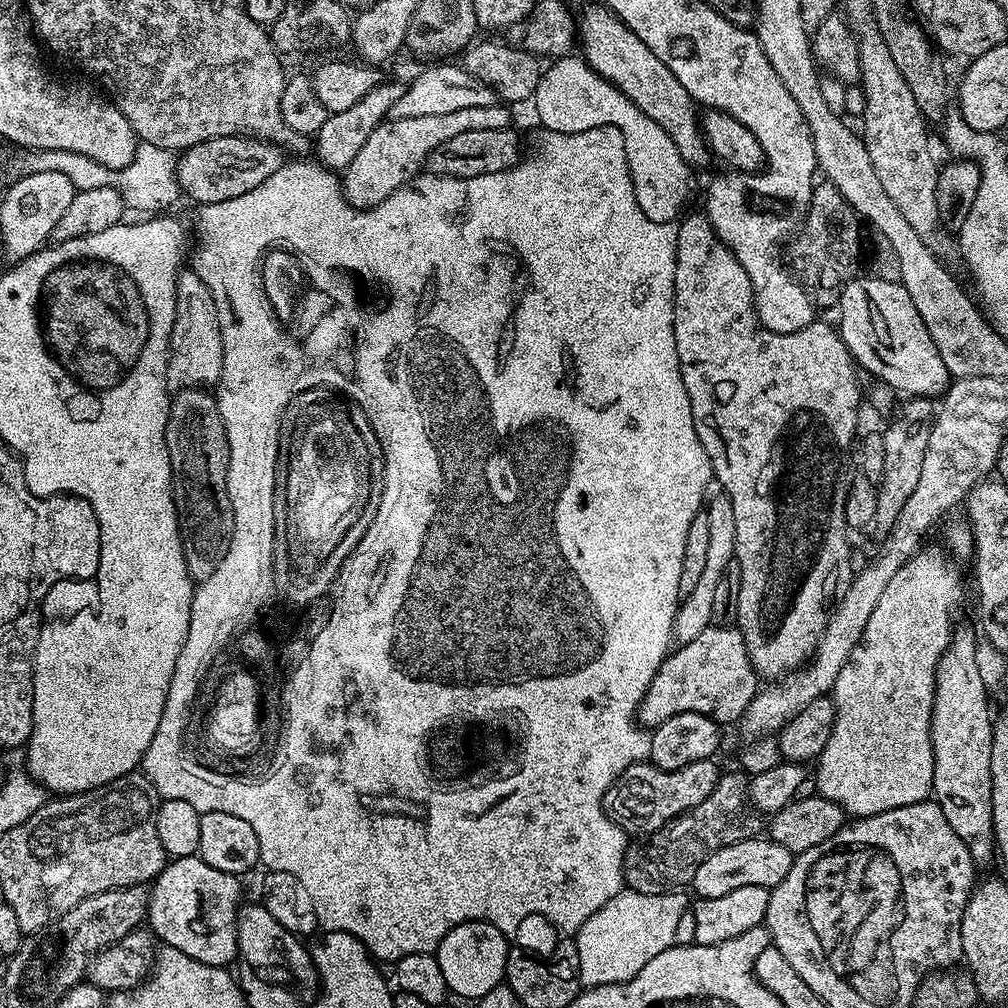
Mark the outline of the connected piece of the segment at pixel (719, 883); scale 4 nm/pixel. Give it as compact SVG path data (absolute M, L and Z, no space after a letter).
M771 838L739 840L730 846L714 850L706 858L706 862L702 862L698 870L694 870L690 888L702 900L722 898L722 894L730 894L730 890L739 890L742 886L762 886L771 890L778 886L778 882L782 882L782 878L786 878L786 874L790 874L793 859L793 852Z

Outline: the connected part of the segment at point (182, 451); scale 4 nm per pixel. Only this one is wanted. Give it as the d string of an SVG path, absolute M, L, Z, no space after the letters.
M187 388L171 397L166 418L166 450L172 467L172 497L182 538L182 554L193 581L210 578L226 550L234 530L234 510L226 490L230 466L230 442L216 406L215 395L203 388Z

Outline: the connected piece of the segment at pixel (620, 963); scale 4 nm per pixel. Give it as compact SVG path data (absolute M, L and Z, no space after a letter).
M625 890L610 898L602 910L594 910L586 922L574 933L576 956L574 963L584 988L607 984L621 984L638 974L650 958L658 958L662 950L675 945L674 934L683 911L690 908L690 900L683 891L662 894L638 894Z

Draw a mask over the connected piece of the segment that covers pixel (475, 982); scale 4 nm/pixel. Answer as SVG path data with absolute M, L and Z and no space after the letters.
M467 920L454 926L446 938L442 938L434 953L438 967L446 978L449 993L453 997L461 996L464 1000L475 1002L490 994L490 990L501 987L505 983L509 947L509 937L504 936L498 926L485 920Z

